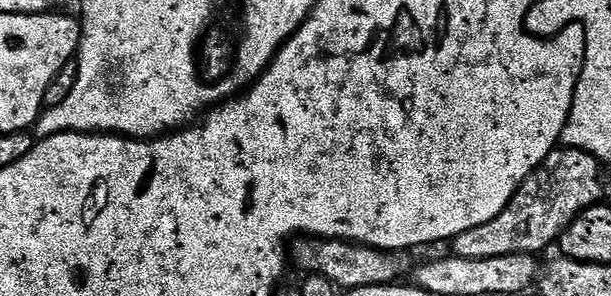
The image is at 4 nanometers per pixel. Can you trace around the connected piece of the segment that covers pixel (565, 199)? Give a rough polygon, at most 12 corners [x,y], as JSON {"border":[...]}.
{"border":[[532,173],[494,220],[453,237],[472,260],[541,254],[580,215],[579,174]]}

